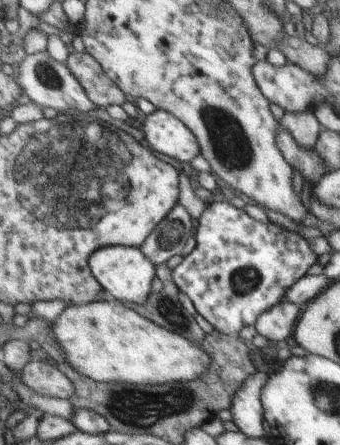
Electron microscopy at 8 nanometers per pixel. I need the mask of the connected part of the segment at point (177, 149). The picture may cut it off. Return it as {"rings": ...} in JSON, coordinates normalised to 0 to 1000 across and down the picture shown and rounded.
{"rings":[[[459,245],[421,267],[421,288],[426,312],[438,319],[432,328],[468,344],[485,344],[521,362],[559,366],[559,362],[588,346],[588,330],[571,299],[503,252],[479,245]]]}

